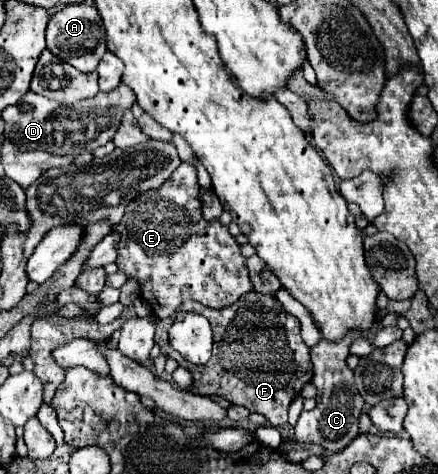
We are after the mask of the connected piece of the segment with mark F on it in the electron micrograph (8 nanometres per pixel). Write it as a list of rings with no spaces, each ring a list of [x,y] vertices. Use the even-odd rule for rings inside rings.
[[[249,291],[239,301],[233,305],[227,305],[223,309],[209,309],[201,307],[201,313],[209,319],[215,335],[215,351],[213,357],[209,359],[207,365],[191,365],[187,363],[179,353],[169,353],[171,359],[175,359],[179,365],[187,367],[193,375],[193,385],[191,393],[197,395],[223,395],[229,399],[233,405],[243,405],[251,413],[261,413],[267,417],[267,421],[273,427],[285,425],[287,423],[287,409],[291,401],[301,393],[303,385],[313,379],[313,363],[309,355],[309,347],[301,339],[301,325],[299,319],[293,317],[291,313],[283,311],[279,299],[269,293],[257,293]]]

